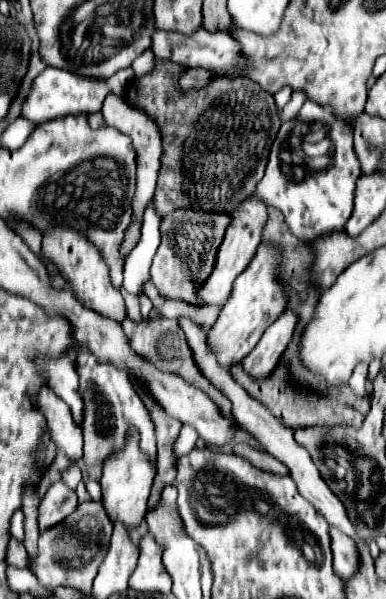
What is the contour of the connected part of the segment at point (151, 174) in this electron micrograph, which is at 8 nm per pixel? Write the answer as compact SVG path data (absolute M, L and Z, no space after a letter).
M109 92L105 102L103 102L103 116L105 122L117 130L121 130L123 134L127 134L133 140L133 146L137 150L137 188L135 188L135 196L133 196L133 220L125 230L125 236L119 246L119 254L127 256L131 252L131 248L137 244L139 240L139 232L141 232L141 224L143 224L143 212L155 192L155 184L157 184L157 170L159 170L159 158L161 158L161 136L159 136L159 128L155 128L155 122L139 108L131 108L127 104L127 100L119 94Z

